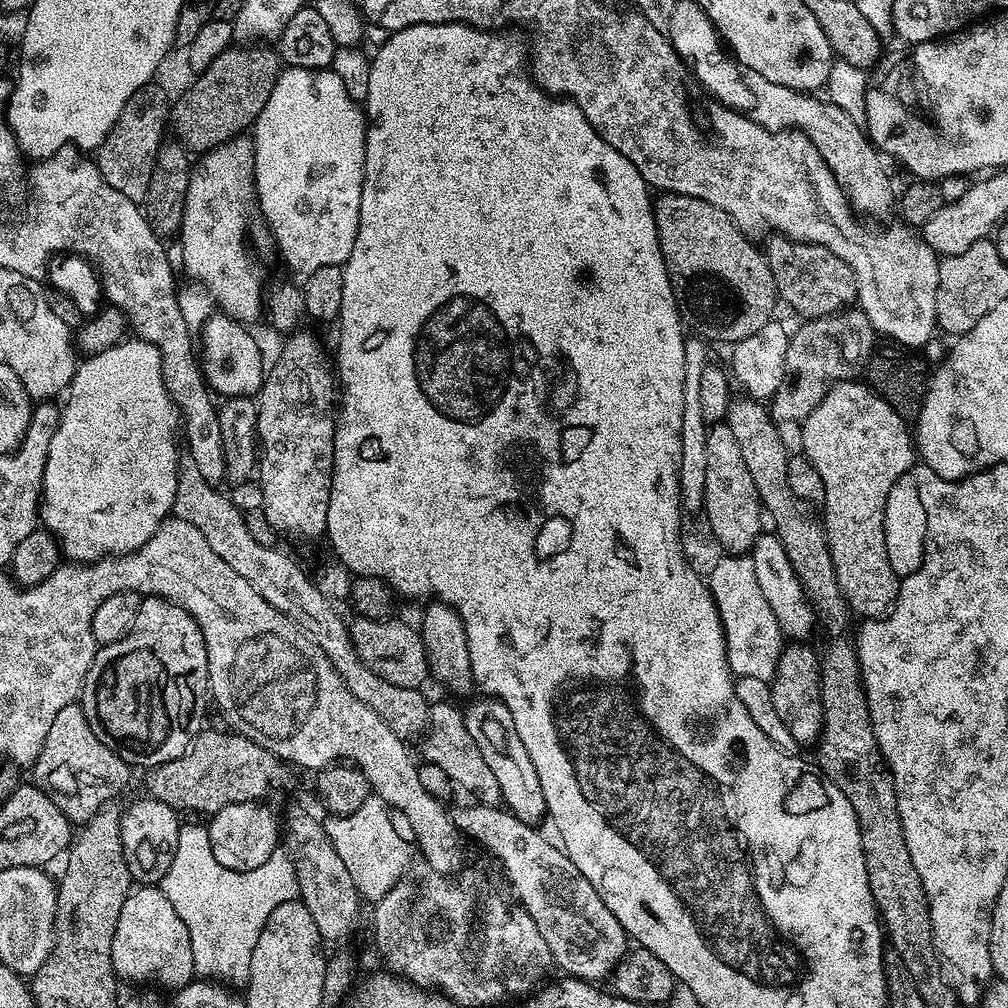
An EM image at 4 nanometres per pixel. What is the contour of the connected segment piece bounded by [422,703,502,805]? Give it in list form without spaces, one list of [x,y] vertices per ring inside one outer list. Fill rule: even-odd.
[[[433,703],[428,709],[428,726],[422,743],[423,759],[434,766],[442,766],[457,789],[465,788],[470,795],[476,796],[472,798],[482,804],[501,803],[498,778],[494,778],[490,766],[486,766],[486,761],[482,759],[482,750],[478,750],[474,738],[470,738],[470,730],[466,730],[464,714],[459,707]]]

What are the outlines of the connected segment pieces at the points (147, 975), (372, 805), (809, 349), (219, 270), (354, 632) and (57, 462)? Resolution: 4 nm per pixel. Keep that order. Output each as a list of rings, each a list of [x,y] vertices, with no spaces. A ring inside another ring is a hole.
[[[140,886],[129,893],[114,930],[111,964],[121,981],[154,982],[171,990],[192,982],[195,968],[189,930],[161,887]]]
[[[370,794],[358,810],[354,810],[348,815],[329,815],[328,820],[323,821],[331,845],[337,851],[338,858],[345,863],[346,870],[350,873],[350,878],[353,879],[357,892],[365,901],[375,902],[380,900],[400,881],[401,877],[407,875],[408,868],[406,866],[412,858],[412,850],[414,854],[411,841],[401,838],[395,833],[394,826],[390,823],[390,812],[391,809],[382,797]]]
[[[864,312],[851,313],[852,320],[843,320],[843,315],[823,316],[820,320],[801,323],[801,328],[791,333],[784,363],[784,381],[770,401],[773,420],[796,420],[802,422],[822,402],[833,384],[853,379],[857,375],[856,364],[863,365],[873,355],[872,323]]]
[[[247,135],[233,136],[217,148],[209,148],[191,165],[189,186],[186,188],[185,208],[178,231],[180,256],[191,279],[211,294],[215,307],[225,316],[252,326],[266,308],[266,287],[260,281],[260,268],[252,264],[252,256],[244,245],[244,231],[248,228],[248,215],[257,203],[253,183],[253,141]]]
[[[356,616],[354,622],[348,624],[348,633],[358,658],[362,658],[364,665],[374,670],[378,678],[386,678],[386,682],[394,682],[394,686],[420,688],[423,680],[427,681],[430,676],[424,639],[413,625],[411,628],[406,621],[396,619],[371,620],[365,616]]]
[[[125,338],[120,343],[110,346],[110,350],[93,352],[77,363],[76,373],[74,373],[72,382],[66,389],[67,396],[68,401],[62,404],[60,421],[50,440],[39,519],[42,521],[43,527],[56,537],[61,553],[67,559],[69,556],[72,559],[69,561],[75,562],[77,565],[91,564],[93,560],[103,560],[106,556],[125,556],[126,553],[138,550],[144,545],[158,530],[158,526],[169,519],[174,506],[174,498],[178,490],[178,478],[182,467],[182,459],[180,460],[180,446],[182,450],[182,444],[178,439],[178,433],[182,428],[182,417],[179,408],[172,401],[166,388],[160,352],[154,346],[150,346],[150,342],[139,338]]]

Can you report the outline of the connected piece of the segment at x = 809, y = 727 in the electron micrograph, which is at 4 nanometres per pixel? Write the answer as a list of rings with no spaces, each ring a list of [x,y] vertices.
[[[808,642],[785,643],[778,658],[777,670],[770,681],[774,710],[778,710],[778,718],[786,722],[786,730],[790,730],[790,734],[800,746],[815,745],[820,739],[820,731],[824,725],[820,681],[822,660],[810,645]]]

